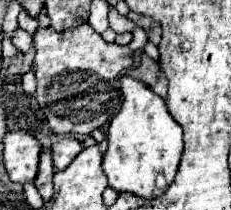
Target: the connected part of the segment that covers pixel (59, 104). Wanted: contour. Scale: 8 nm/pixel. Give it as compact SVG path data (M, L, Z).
M87 23L65 31L51 31L51 27L39 29L33 43L37 49L35 97L51 131L59 135L91 135L95 129L105 127L111 121L111 115L121 107L123 95L119 91L119 77L133 67L133 51L103 41Z

